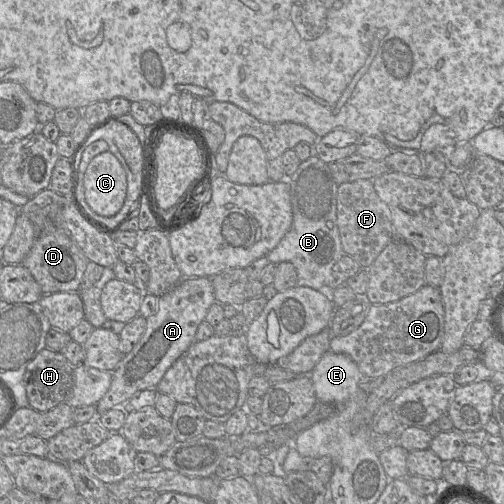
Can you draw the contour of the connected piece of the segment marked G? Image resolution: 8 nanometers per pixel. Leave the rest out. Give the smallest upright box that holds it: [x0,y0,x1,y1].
[329,284,445,378]

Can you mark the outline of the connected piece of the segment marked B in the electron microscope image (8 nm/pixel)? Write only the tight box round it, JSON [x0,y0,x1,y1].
[268,156,343,290]

